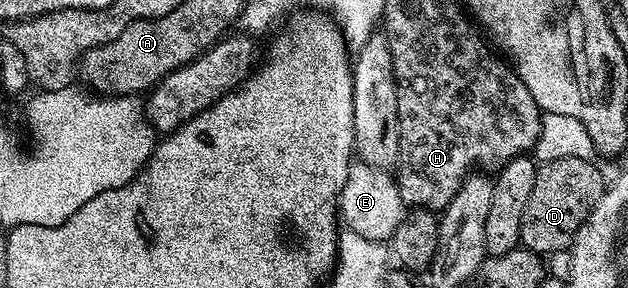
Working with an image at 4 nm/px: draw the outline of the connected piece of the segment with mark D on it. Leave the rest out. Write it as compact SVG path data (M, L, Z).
M560 157L538 167L528 205L522 214L520 243L523 248L537 253L569 248L574 242L574 234L604 190L604 176L594 165L591 160L580 157Z

